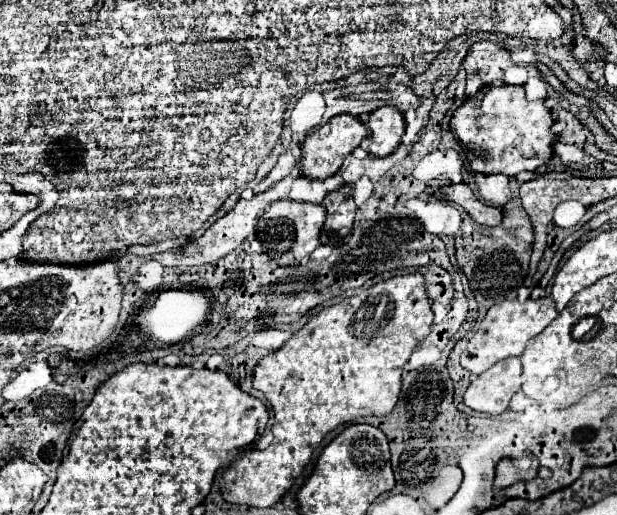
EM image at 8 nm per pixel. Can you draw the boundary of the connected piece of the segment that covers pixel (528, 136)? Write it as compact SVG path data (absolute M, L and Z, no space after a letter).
M485 86L489 88L483 96L479 98L469 98L465 100L451 116L451 132L459 138L459 142L465 146L467 158L471 162L473 172L481 174L505 174L505 176L517 176L519 172L535 172L541 164L545 164L553 150L551 144L555 142L555 136L551 134L551 112L545 108L543 100L527 100L525 98L525 88L523 86Z

